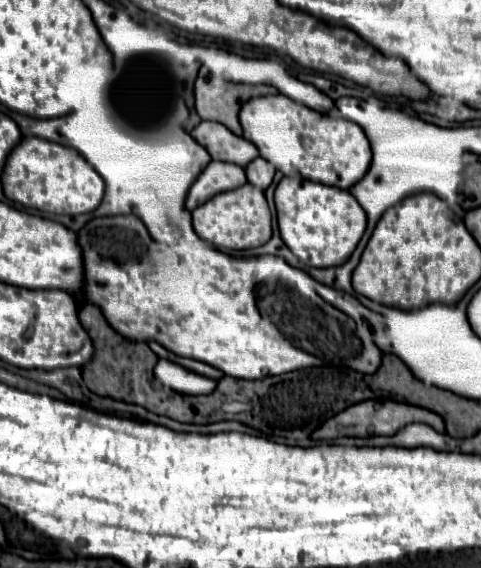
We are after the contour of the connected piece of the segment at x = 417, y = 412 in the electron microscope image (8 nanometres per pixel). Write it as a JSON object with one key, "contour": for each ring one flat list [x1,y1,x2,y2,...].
{"contour":[[364,401,360,405,352,405,352,409,344,409,336,417,328,419,322,427,312,433,312,439,336,439,336,437,368,437,368,435,396,435,410,423,426,423,440,433,446,433,444,419,438,413,432,413,422,407,396,403,396,401]]}

